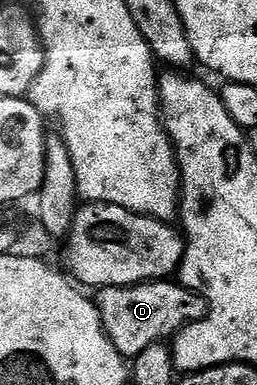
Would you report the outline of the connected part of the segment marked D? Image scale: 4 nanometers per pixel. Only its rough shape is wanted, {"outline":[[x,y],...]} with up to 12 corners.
{"outline":[[174,280],[104,286],[96,305],[116,352],[132,360],[206,317]]}

